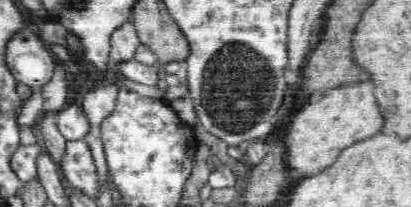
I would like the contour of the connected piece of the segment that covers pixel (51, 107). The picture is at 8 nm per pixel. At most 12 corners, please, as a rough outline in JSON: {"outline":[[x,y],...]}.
{"outline":[[56,59],[51,80],[41,87],[43,105],[31,126],[38,141],[47,112],[67,105],[67,66]]}

